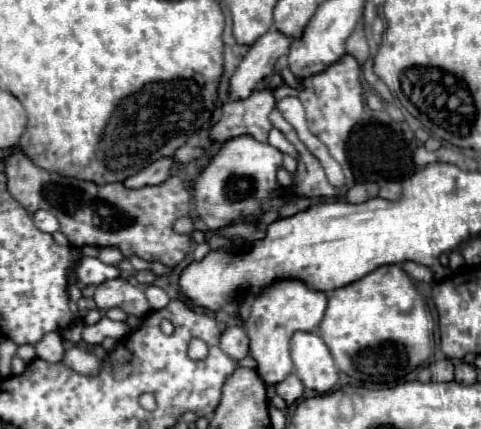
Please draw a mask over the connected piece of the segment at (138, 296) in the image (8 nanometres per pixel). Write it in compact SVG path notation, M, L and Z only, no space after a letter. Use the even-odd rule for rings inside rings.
M121 277L101 283L95 289L93 301L97 309L105 309L105 311L111 307L119 307L127 315L135 315L135 317L145 317L147 313L151 313L151 305L143 289L131 285L127 279Z

